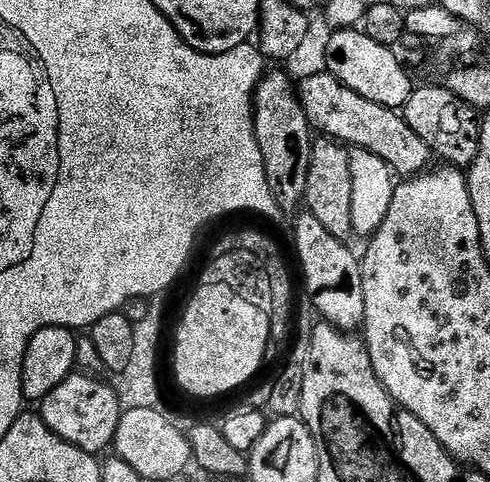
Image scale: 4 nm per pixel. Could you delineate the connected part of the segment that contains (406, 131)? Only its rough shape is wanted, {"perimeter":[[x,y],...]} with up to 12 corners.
{"perimeter":[[327,71],[299,84],[313,130],[367,149],[400,177],[423,174],[429,146],[404,117]]}

